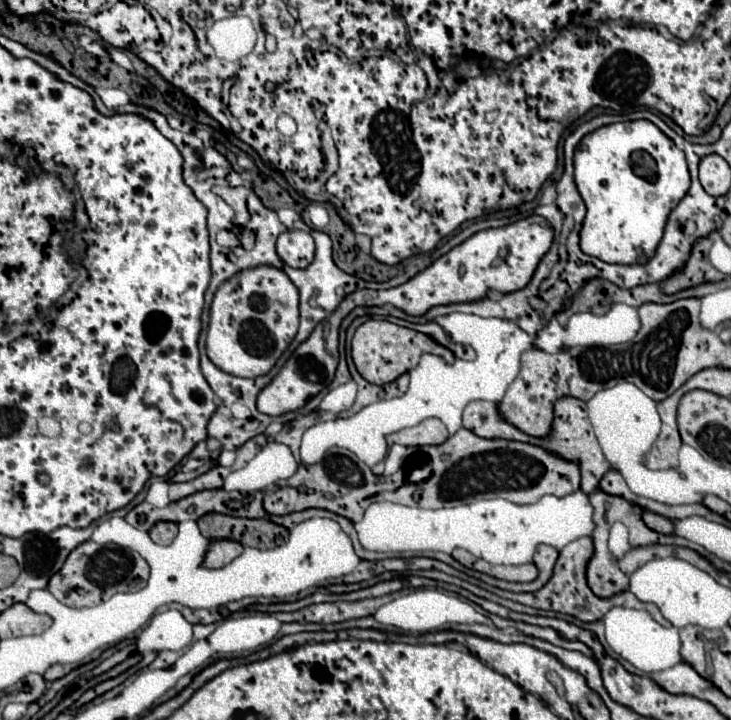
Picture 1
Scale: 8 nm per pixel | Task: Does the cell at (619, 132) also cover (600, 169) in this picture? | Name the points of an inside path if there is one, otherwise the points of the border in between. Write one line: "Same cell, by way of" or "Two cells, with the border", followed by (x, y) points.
Same cell, by way of (604, 161)

